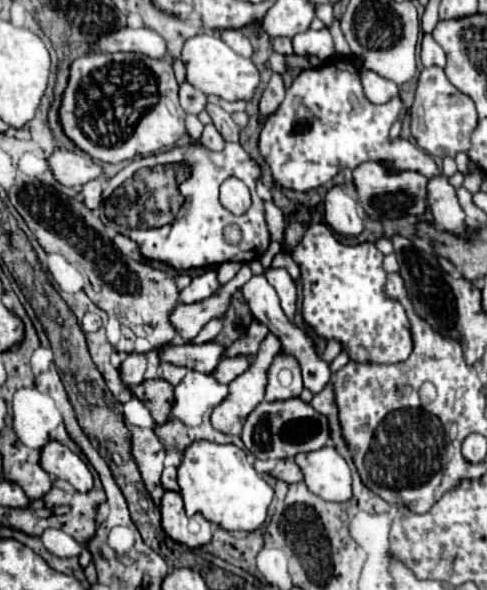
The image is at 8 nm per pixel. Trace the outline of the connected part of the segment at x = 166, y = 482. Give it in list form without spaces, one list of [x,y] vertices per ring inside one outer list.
[[[168,466],[162,472],[162,486],[164,490],[178,490],[178,482],[176,482],[176,466]]]

